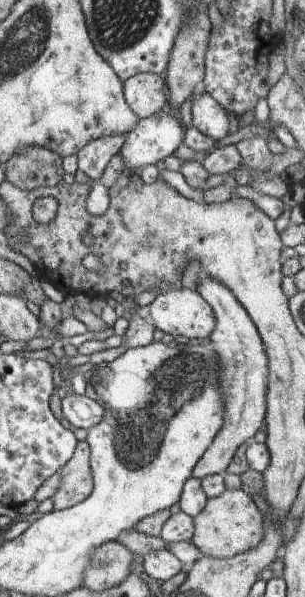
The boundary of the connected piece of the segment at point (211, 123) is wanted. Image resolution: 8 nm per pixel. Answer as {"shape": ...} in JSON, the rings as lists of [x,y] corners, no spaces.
{"shape":[[[204,90],[192,98],[192,126],[215,141],[228,135],[230,114]]]}

